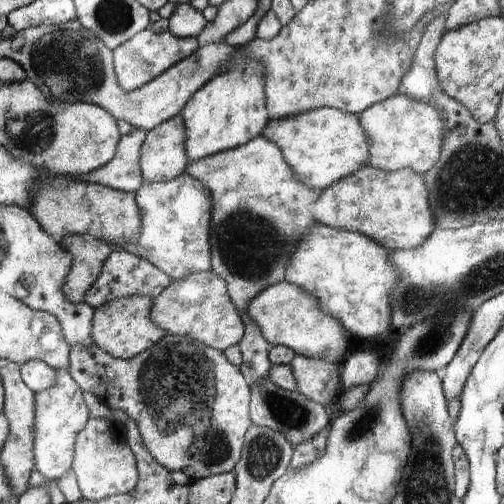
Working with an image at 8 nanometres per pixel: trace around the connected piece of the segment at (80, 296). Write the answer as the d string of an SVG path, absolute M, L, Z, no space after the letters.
M86 234L65 236L59 244L73 256L73 266L66 279L65 295L74 303L82 303L86 292L100 278L105 260L116 250L106 240Z

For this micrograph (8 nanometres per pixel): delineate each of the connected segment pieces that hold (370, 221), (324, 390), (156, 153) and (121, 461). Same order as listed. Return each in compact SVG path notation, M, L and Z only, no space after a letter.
M362 167L322 191L312 206L317 223L334 229L361 232L386 250L415 249L437 228L429 203L425 174L414 169L385 171Z
M296 355L289 364L293 369L298 391L310 400L325 406L338 401L341 390L342 368L320 358Z
M181 114L148 131L141 150L144 182L170 182L185 172L189 163L186 135Z
M104 418L88 420L84 430L81 430L77 436L72 470L74 470L81 498L84 500L98 502L111 496L122 496L132 492L137 486L140 473L123 424Z

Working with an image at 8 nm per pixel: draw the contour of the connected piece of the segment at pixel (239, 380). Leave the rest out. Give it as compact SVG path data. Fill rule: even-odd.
M167 333L165 338L140 355L122 360L104 352L97 344L74 344L70 352L70 372L81 390L90 392L98 402L129 416L141 432L145 447L164 468L180 470L191 480L234 471L241 460L245 435L253 425L249 415L252 387L241 369L223 351L213 349L189 336Z

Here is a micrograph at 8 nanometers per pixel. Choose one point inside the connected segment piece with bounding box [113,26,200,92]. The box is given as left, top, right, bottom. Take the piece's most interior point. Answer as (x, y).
(138, 61)

